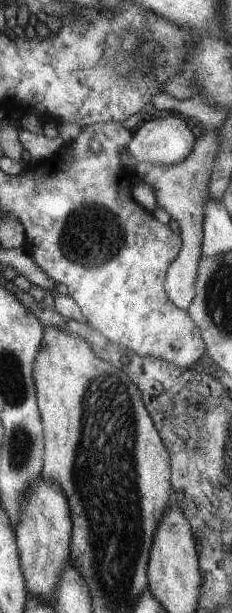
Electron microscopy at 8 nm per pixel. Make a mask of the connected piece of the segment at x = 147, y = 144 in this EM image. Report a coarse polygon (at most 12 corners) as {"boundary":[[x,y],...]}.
{"boundary":[[175,115],[143,123],[132,163],[180,164],[196,143]]}

